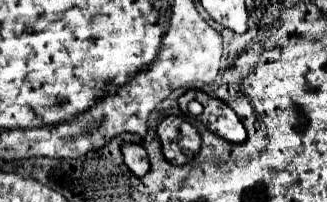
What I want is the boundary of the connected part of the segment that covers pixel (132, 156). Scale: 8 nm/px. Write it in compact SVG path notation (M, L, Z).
M124 144L122 154L124 154L124 164L130 168L130 172L134 176L144 178L148 174L148 170L150 170L148 154L140 144Z

